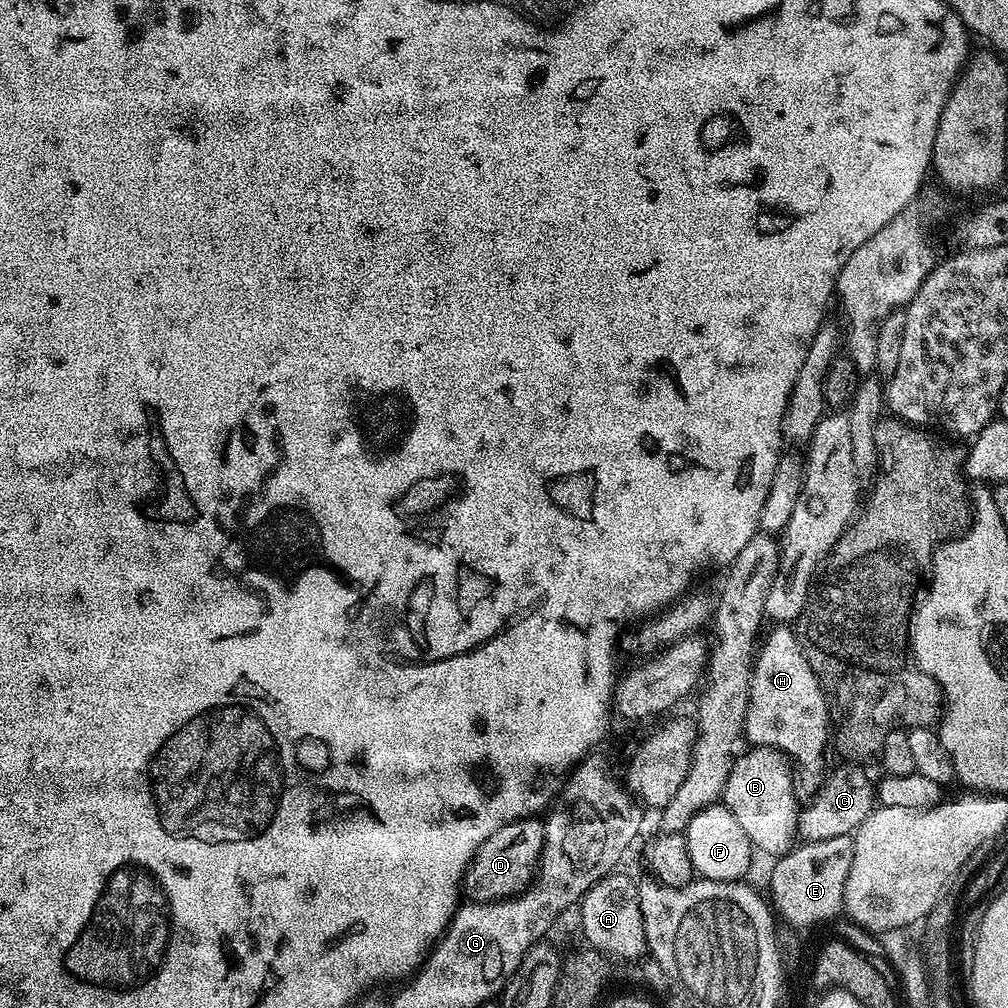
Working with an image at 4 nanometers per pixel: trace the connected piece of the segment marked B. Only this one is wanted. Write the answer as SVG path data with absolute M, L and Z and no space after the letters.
M752 746L747 750L749 752L741 751L732 763L722 803L738 818L738 826L746 830L746 838L750 838L757 853L779 858L792 851L800 830L802 808L796 799L794 768L779 748Z

